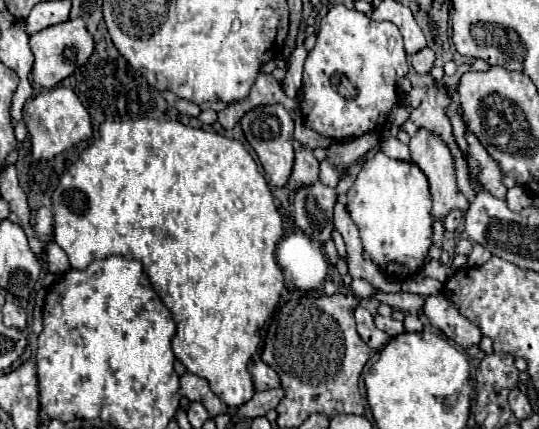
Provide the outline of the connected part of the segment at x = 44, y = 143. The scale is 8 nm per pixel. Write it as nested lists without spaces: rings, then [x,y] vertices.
[[[53,87],[47,93],[33,97],[27,105],[27,131],[31,135],[31,153],[35,159],[55,159],[63,151],[69,151],[79,141],[93,135],[91,117],[83,103],[69,87]]]

